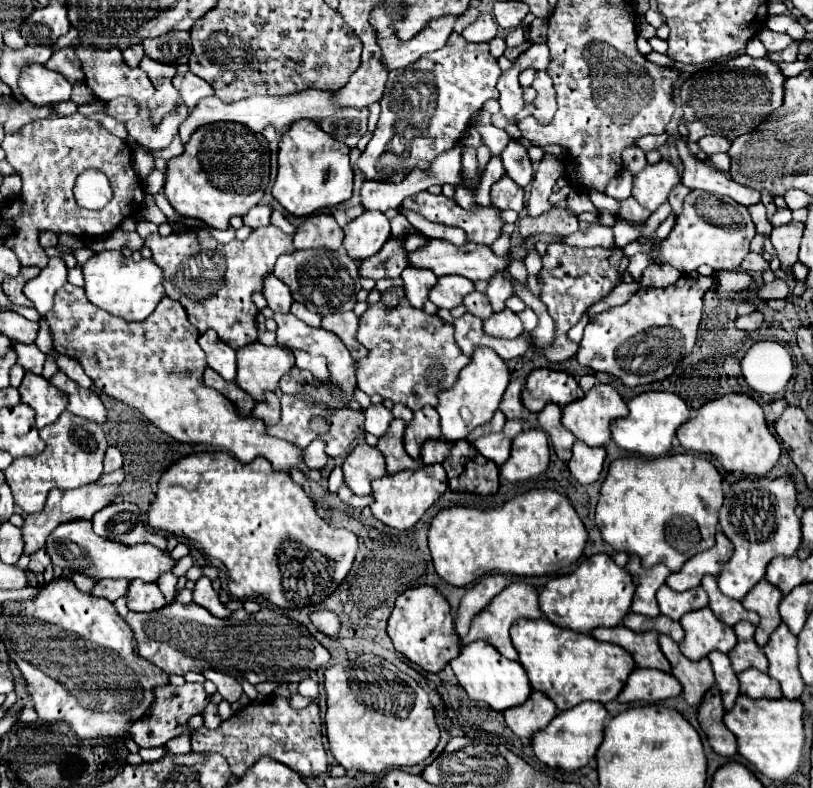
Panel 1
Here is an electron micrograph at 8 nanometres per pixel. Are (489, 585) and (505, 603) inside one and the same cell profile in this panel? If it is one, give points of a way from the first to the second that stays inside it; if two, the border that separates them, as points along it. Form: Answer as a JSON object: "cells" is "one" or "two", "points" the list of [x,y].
{"cells":"two","points":[[461,639],[464,639],[470,631],[472,620],[478,614],[481,614],[482,610],[498,594],[503,593],[510,582]]}

